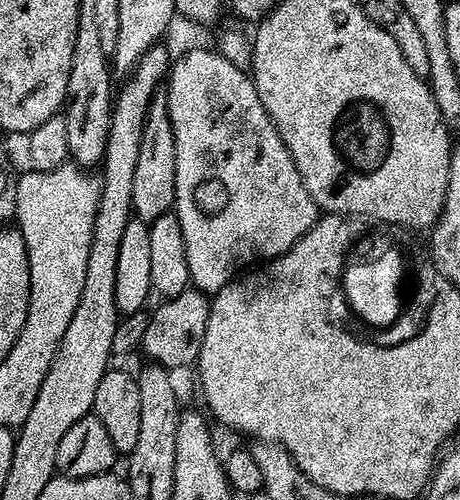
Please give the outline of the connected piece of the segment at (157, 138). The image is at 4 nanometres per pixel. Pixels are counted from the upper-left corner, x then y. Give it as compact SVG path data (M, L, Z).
M157 95L151 100L147 112L147 122L141 131L141 147L137 151L137 168L133 174L134 216L138 220L153 222L161 215L172 212L175 207L175 188L177 187L177 147L173 139L173 123L169 119L167 98Z

